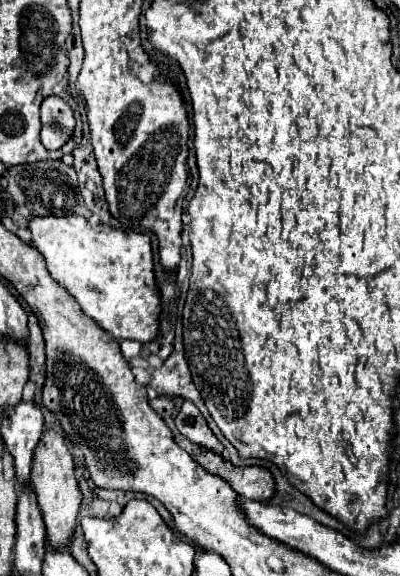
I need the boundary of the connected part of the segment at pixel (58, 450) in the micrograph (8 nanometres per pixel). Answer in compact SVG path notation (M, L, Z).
M46 430L34 450L32 460L32 484L36 488L38 506L46 524L46 536L50 544L68 544L74 526L76 526L76 514L82 502L82 494L78 490L78 482L74 476L74 460L68 452L64 438L56 430Z

